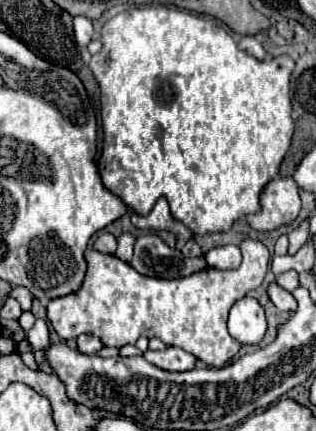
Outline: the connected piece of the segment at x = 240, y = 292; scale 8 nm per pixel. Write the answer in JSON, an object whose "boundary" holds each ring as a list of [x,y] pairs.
{"boundary":[[[248,239],[240,245],[240,249],[242,249],[244,259],[238,269],[220,271],[220,269],[208,267],[208,269],[198,271],[190,277],[180,277],[180,279],[168,281],[168,279],[140,275],[134,267],[120,261],[118,257],[98,253],[96,249],[90,247],[86,251],[88,273],[86,273],[84,285],[80,287],[78,293],[50,301],[48,303],[48,319],[62,339],[76,339],[82,333],[92,333],[92,335],[98,335],[106,347],[122,347],[126,343],[134,345],[140,335],[144,335],[148,339],[158,337],[166,345],[174,345],[174,347],[180,347],[180,349],[196,355],[200,361],[208,363],[210,367],[224,367],[224,363],[228,363],[240,351],[240,343],[234,337],[230,337],[228,327],[226,327],[228,311],[232,309],[234,301],[246,297],[248,291],[260,287],[260,283],[266,277],[268,263],[270,263],[270,253],[260,241]]]}

